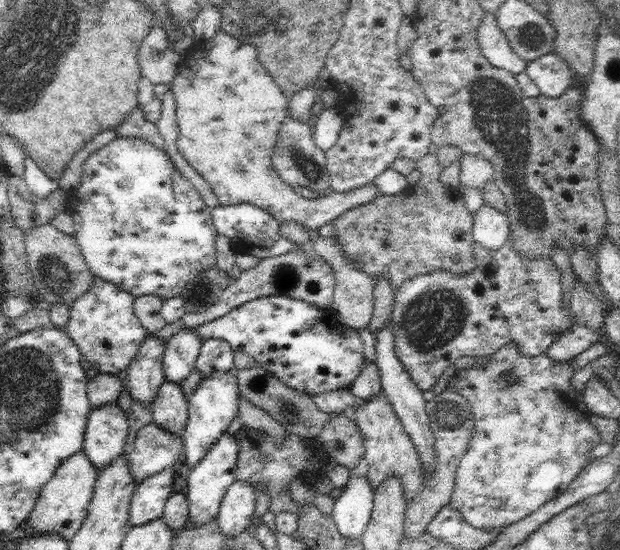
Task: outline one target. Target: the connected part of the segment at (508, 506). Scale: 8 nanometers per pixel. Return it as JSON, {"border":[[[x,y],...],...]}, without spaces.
{"border":[[[510,342],[510,344],[502,346],[500,350],[493,353],[486,364],[456,370],[454,376],[449,379],[446,389],[456,392],[460,395],[461,399],[466,400],[474,417],[474,432],[472,432],[466,453],[462,460],[460,460],[458,468],[456,468],[455,488],[449,503],[454,509],[462,512],[464,520],[470,525],[476,526],[477,528],[490,529],[496,526],[508,527],[512,523],[523,520],[527,515],[542,507],[546,501],[558,498],[561,493],[564,493],[589,462],[588,457],[590,457],[590,451],[597,445],[603,443],[602,437],[600,437],[600,431],[590,423],[592,413],[584,403],[582,393],[577,391],[574,385],[572,385],[572,377],[574,377],[576,371],[578,371],[578,368],[572,366],[572,360],[560,362],[560,360],[550,358],[546,352],[535,356],[522,354],[520,348],[518,348],[518,344],[516,342]]]}

